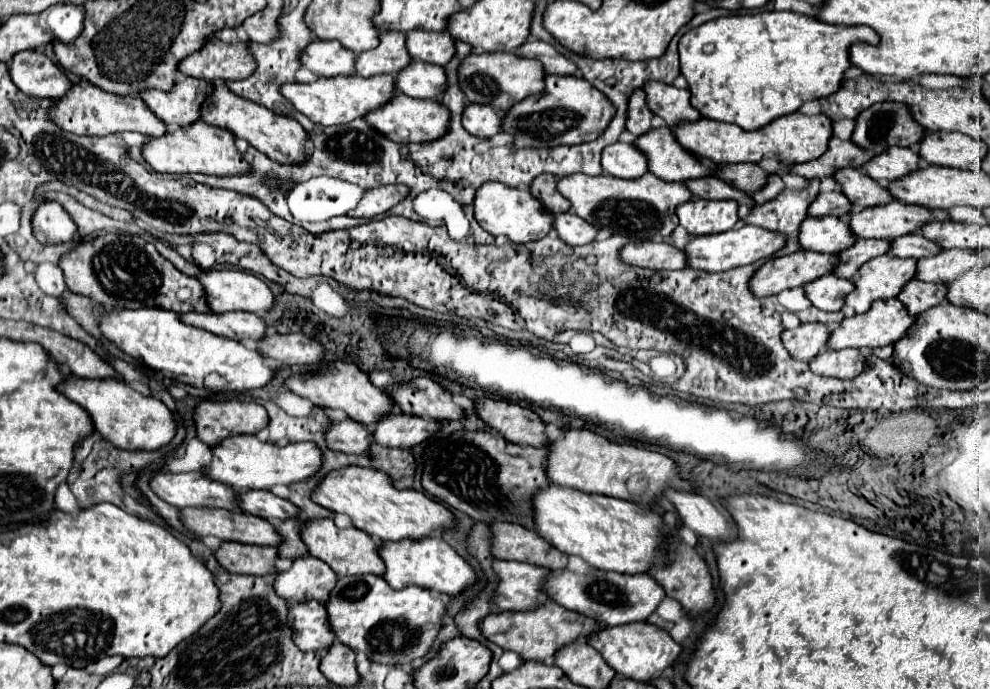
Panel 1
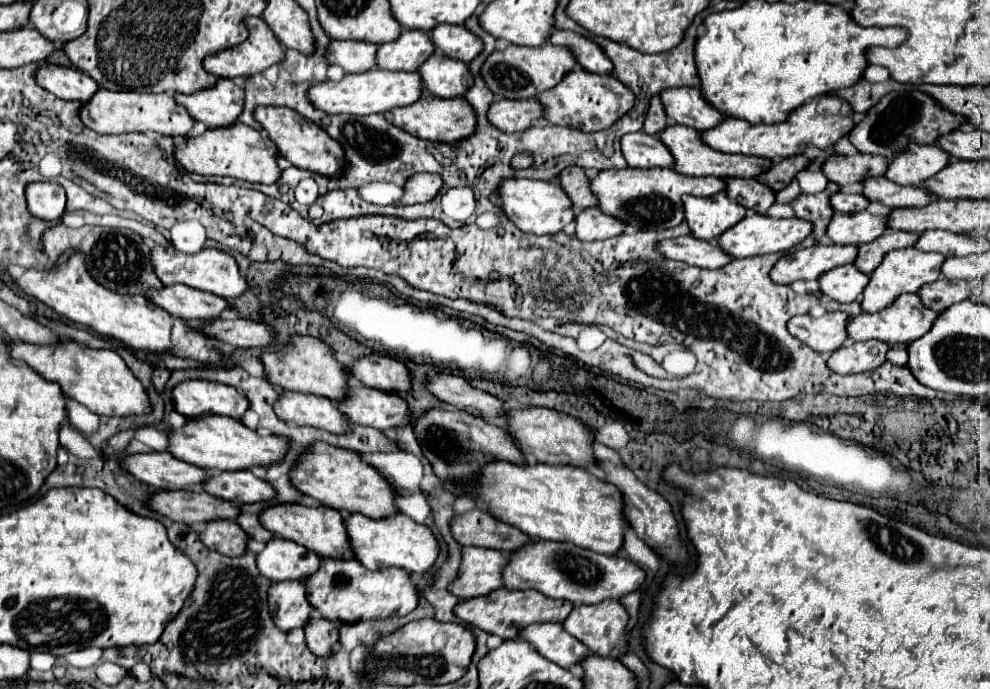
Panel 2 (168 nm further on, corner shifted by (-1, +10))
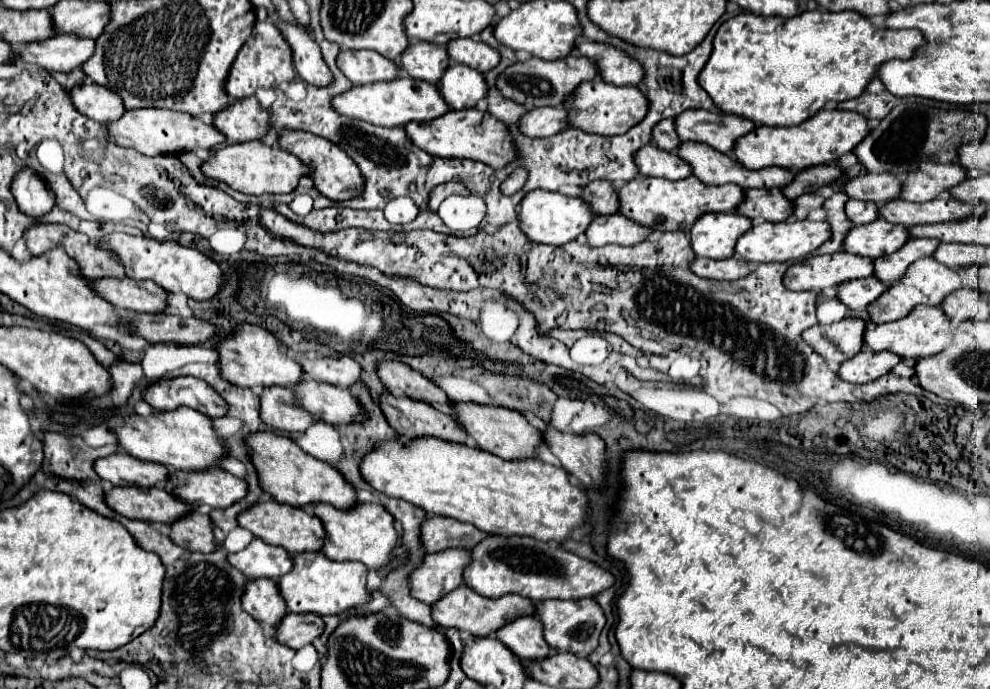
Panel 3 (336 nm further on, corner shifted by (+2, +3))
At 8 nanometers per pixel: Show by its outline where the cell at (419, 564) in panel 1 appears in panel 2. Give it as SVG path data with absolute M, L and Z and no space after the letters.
M399 513L387 519L367 519L363 515L351 515L345 519L345 527L351 539L351 547L367 569L383 569L383 567L399 567L411 573L427 573L439 557L439 543L427 525L415 523L411 517Z

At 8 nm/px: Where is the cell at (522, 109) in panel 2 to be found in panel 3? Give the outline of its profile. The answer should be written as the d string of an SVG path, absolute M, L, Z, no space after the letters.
M562 106L534 108L520 122L520 130L530 138L546 138L558 134L566 126L568 126L568 112Z

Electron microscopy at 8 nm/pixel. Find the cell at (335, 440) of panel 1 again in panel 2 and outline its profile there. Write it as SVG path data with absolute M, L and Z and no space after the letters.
M285 391L275 403L275 413L287 423L327 429L333 435L351 431L349 419L327 397Z

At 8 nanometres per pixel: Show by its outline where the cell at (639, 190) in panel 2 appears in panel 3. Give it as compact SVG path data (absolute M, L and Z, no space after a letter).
M688 176L684 180L666 180L666 178L646 178L642 182L630 180L620 190L620 214L650 226L652 230L690 230L700 214L708 212L736 212L736 208L744 202L746 192L736 184L708 186L702 184L696 176Z

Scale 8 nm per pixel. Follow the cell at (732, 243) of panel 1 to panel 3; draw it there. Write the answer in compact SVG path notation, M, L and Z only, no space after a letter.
M796 220L796 222L764 222L760 226L752 226L744 238L736 244L736 256L744 258L752 264L760 262L786 262L786 260L798 260L812 254L816 248L820 248L826 240L832 238L832 230L828 222L810 222L810 220Z

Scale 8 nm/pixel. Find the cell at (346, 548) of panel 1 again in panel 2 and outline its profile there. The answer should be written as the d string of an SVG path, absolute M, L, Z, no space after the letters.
M299 503L273 505L263 511L261 523L269 531L273 531L275 537L295 541L325 559L355 559L355 553L351 551L351 541L349 541L347 529L345 529L345 519L333 507L325 507L325 505L307 507L307 505L299 505Z

